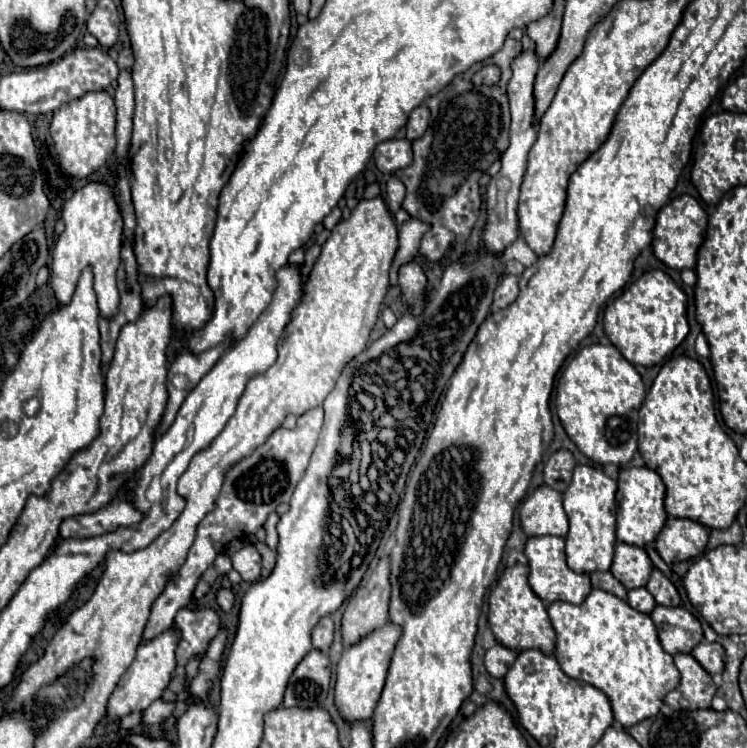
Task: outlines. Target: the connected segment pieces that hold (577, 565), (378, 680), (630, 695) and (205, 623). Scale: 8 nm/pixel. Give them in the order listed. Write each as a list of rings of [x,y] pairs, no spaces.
[[[575,466],[573,480],[563,492],[563,506],[569,518],[569,532],[565,536],[567,566],[573,572],[591,574],[607,572],[615,552],[615,492],[617,482],[593,466]]]
[[[387,622],[383,628],[371,632],[361,642],[343,650],[343,656],[337,664],[337,682],[335,682],[335,706],[345,722],[365,722],[373,716],[375,704],[383,692],[387,668],[391,662],[391,654],[395,642],[399,640],[399,626]]]
[[[593,590],[583,604],[553,602],[547,608],[557,634],[555,658],[561,670],[575,680],[599,688],[611,702],[613,718],[623,728],[657,716],[667,692],[677,688],[679,670],[673,658],[661,648],[657,630],[647,614],[627,606],[617,596]]]
[[[183,608],[175,616],[175,626],[181,630],[181,642],[177,648],[177,672],[165,690],[163,698],[173,700],[183,688],[183,666],[193,654],[205,654],[209,642],[219,632],[219,616],[213,610],[189,610]]]

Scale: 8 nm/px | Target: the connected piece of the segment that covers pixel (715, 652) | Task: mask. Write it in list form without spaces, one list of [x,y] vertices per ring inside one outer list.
[[[701,642],[697,648],[693,648],[691,656],[709,672],[717,674],[723,672],[723,646],[717,642]]]

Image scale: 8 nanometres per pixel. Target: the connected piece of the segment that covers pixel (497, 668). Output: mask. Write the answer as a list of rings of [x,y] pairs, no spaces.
[[[495,644],[485,654],[485,668],[493,678],[503,678],[507,674],[507,670],[513,666],[515,658],[517,658],[515,650],[509,650],[501,644]]]

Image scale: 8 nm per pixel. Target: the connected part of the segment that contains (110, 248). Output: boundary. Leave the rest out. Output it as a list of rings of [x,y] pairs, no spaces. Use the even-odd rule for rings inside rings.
[[[89,182],[63,204],[61,216],[65,222],[65,230],[57,238],[57,244],[53,246],[53,254],[51,254],[51,280],[53,280],[55,296],[59,304],[67,304],[73,296],[81,270],[91,264],[99,310],[101,316],[109,318],[117,312],[119,306],[115,272],[119,266],[119,252],[123,244],[123,218],[113,188],[109,188],[109,184],[105,182]]]

